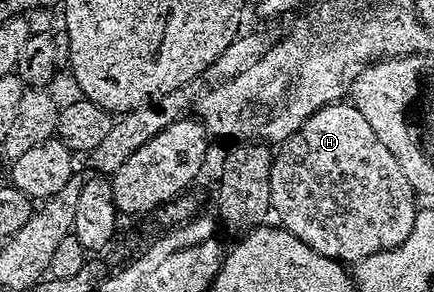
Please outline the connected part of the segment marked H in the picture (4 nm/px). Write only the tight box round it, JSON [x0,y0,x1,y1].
[269,102,418,262]

